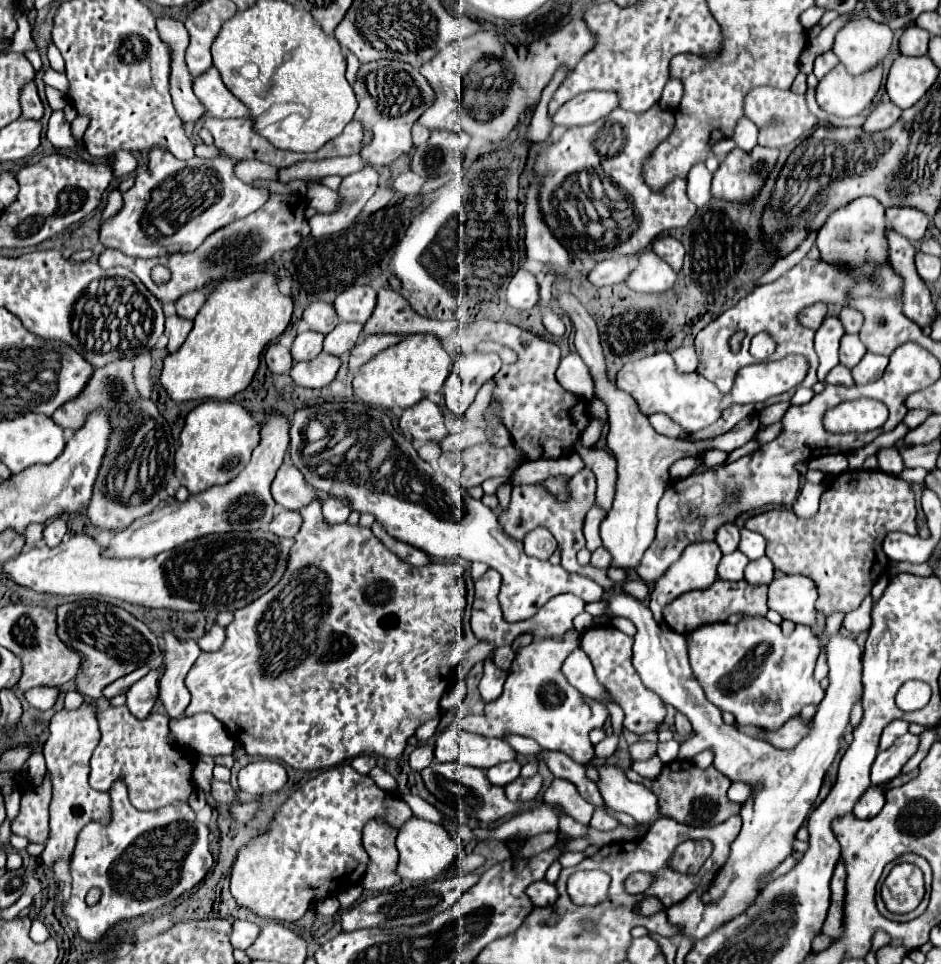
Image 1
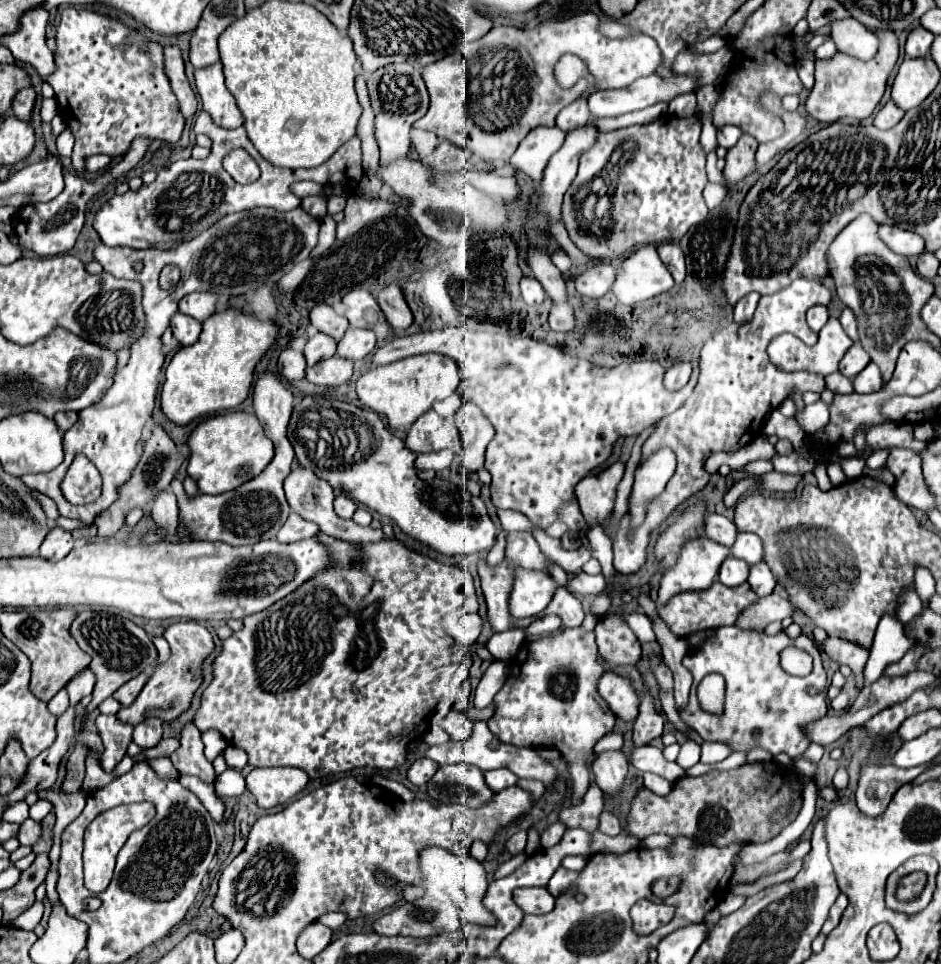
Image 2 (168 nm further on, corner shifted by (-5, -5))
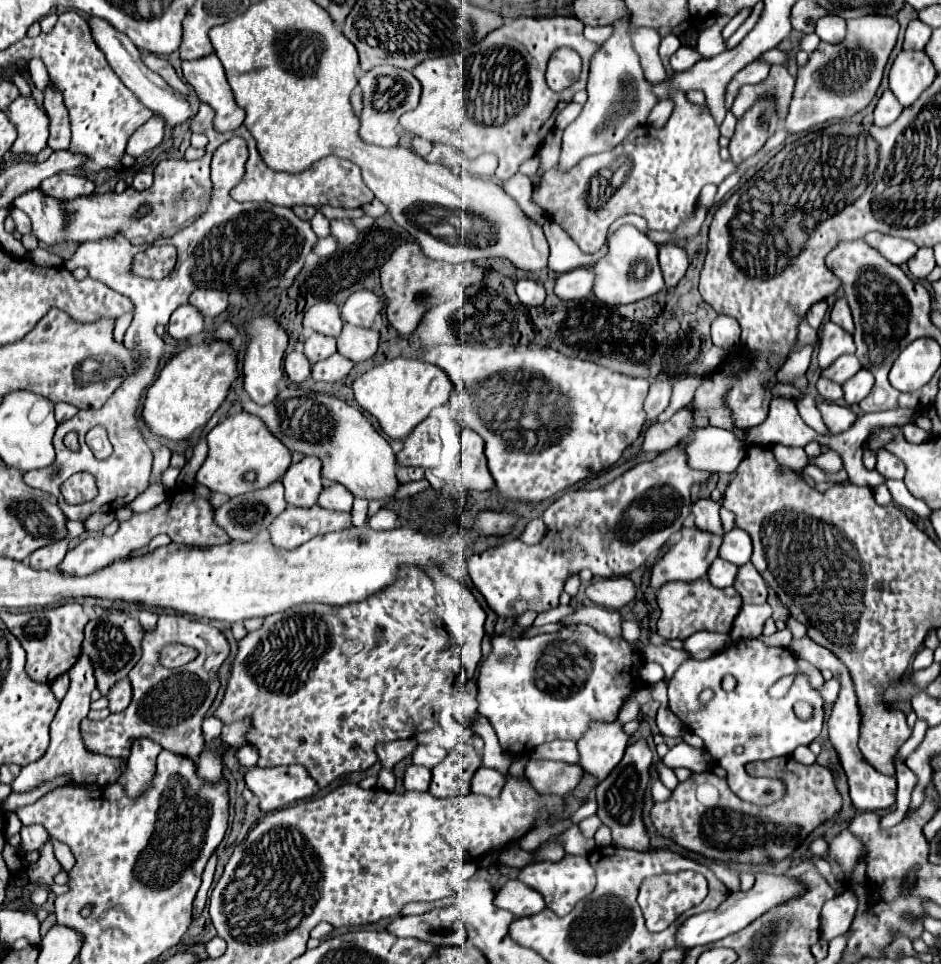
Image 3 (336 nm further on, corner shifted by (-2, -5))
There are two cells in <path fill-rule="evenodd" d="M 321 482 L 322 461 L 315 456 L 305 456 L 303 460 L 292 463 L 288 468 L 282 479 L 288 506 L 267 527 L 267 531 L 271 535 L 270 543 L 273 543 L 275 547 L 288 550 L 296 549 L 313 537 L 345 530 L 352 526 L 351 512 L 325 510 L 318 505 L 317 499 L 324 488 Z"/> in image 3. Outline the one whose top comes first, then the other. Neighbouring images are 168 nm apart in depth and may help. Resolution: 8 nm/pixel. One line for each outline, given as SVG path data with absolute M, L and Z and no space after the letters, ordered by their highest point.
M305 456L303 460L292 463L282 479L284 496L288 506L309 508L317 506L317 499L323 491L322 461L315 456Z
M287 506L267 527L270 543L281 549L296 549L303 543L327 533L352 526L351 512L325 510L317 506L301 508Z

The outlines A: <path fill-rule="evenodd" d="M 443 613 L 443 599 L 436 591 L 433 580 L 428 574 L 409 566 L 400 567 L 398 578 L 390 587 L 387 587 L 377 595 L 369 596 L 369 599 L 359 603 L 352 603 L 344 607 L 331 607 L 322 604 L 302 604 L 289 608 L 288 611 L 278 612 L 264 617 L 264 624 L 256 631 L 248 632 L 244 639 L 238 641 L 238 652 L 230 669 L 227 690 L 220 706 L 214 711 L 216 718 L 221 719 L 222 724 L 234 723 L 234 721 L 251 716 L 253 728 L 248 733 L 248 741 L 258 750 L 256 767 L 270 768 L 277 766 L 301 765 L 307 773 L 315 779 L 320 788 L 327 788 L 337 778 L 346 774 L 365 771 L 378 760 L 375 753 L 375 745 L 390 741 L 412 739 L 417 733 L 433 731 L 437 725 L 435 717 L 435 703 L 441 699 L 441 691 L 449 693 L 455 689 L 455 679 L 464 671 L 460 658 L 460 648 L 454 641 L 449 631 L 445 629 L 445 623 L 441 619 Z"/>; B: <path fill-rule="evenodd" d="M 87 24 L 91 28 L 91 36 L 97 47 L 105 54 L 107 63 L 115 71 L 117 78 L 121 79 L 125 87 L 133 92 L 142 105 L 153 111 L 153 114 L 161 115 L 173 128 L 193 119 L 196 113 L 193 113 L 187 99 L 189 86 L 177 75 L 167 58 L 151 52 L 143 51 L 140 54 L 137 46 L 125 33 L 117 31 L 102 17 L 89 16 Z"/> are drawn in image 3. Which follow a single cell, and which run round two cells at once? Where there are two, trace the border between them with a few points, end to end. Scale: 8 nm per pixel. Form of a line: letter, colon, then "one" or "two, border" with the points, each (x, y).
A: one
B: two, border (141, 54), (140, 60), (149, 69), (156, 72), (174, 90), (186, 96)

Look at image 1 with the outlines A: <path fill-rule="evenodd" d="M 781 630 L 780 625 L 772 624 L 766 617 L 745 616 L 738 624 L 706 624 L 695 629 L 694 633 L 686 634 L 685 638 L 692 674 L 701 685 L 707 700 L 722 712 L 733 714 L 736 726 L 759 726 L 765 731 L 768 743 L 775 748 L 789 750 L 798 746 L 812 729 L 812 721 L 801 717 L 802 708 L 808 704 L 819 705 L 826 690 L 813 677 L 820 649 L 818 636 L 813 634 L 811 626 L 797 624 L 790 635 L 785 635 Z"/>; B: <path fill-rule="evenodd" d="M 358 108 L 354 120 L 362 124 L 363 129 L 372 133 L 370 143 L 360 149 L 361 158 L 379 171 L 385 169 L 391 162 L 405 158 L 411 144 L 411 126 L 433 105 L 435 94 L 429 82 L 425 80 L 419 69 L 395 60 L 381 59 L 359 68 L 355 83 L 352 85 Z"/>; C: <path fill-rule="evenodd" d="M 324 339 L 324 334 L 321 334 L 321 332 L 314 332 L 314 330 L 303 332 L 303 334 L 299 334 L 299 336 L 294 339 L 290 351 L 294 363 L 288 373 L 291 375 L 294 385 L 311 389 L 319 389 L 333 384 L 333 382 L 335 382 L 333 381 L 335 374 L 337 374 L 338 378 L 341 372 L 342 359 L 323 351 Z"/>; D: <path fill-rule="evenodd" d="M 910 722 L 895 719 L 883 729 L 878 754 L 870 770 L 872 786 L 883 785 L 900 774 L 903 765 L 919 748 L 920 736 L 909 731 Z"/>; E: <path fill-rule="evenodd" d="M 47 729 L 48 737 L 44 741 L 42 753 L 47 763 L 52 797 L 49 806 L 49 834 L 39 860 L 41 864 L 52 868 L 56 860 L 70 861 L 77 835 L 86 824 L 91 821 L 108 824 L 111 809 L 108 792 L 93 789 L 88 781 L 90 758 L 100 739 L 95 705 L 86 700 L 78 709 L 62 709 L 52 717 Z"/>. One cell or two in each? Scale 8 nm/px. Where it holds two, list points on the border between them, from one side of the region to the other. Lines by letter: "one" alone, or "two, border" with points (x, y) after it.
A: two, border (799, 714), (793, 715), (779, 729), (765, 732)
B: one
C: two, border (322, 351), (313, 359), (294, 362)
D: two, border (909, 731), (902, 733), (888, 747), (878, 751)
E: one

